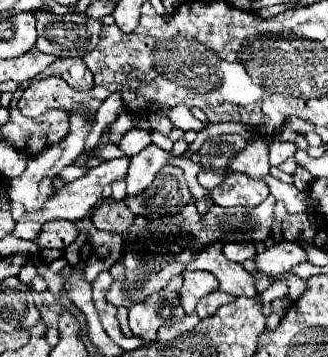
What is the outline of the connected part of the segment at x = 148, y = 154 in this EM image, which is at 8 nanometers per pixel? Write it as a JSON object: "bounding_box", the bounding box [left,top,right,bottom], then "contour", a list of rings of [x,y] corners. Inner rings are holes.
{"bounding_box":[127,139,187,194],"contour":[[[181,139],[174,143],[174,149],[165,151],[155,144],[145,146],[137,156],[131,158],[129,174],[127,174],[127,194],[143,192],[155,178],[155,174],[165,166],[172,156],[179,156],[187,149],[187,142]]]}

